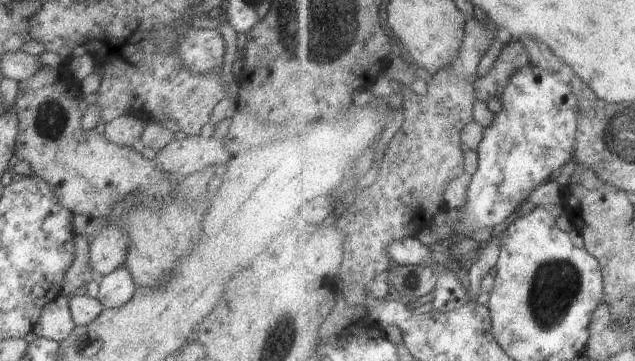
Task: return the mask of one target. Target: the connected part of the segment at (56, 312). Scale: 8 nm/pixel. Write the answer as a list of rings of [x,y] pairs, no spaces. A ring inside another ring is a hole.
[[[59,295],[44,307],[33,329],[38,338],[53,340],[60,344],[70,337],[75,324],[68,301],[69,297]]]

